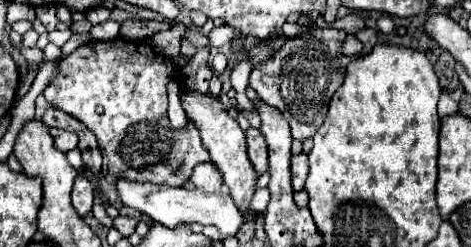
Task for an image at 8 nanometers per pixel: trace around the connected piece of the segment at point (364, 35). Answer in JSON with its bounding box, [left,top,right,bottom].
[355,27,377,53]

